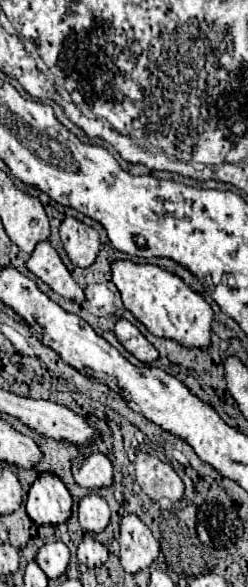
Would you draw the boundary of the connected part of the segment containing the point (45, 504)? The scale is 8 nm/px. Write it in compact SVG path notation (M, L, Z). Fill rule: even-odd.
M40 474L28 490L26 512L38 526L58 526L72 516L72 498L60 478Z

